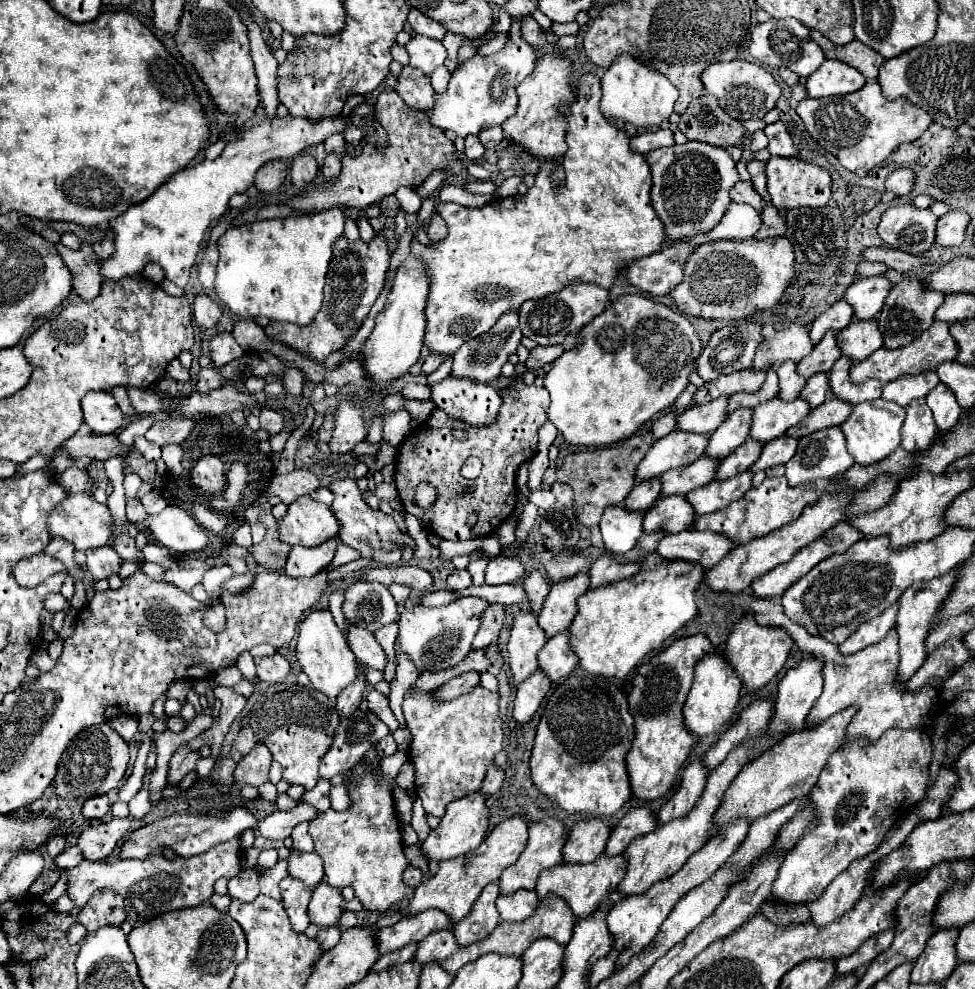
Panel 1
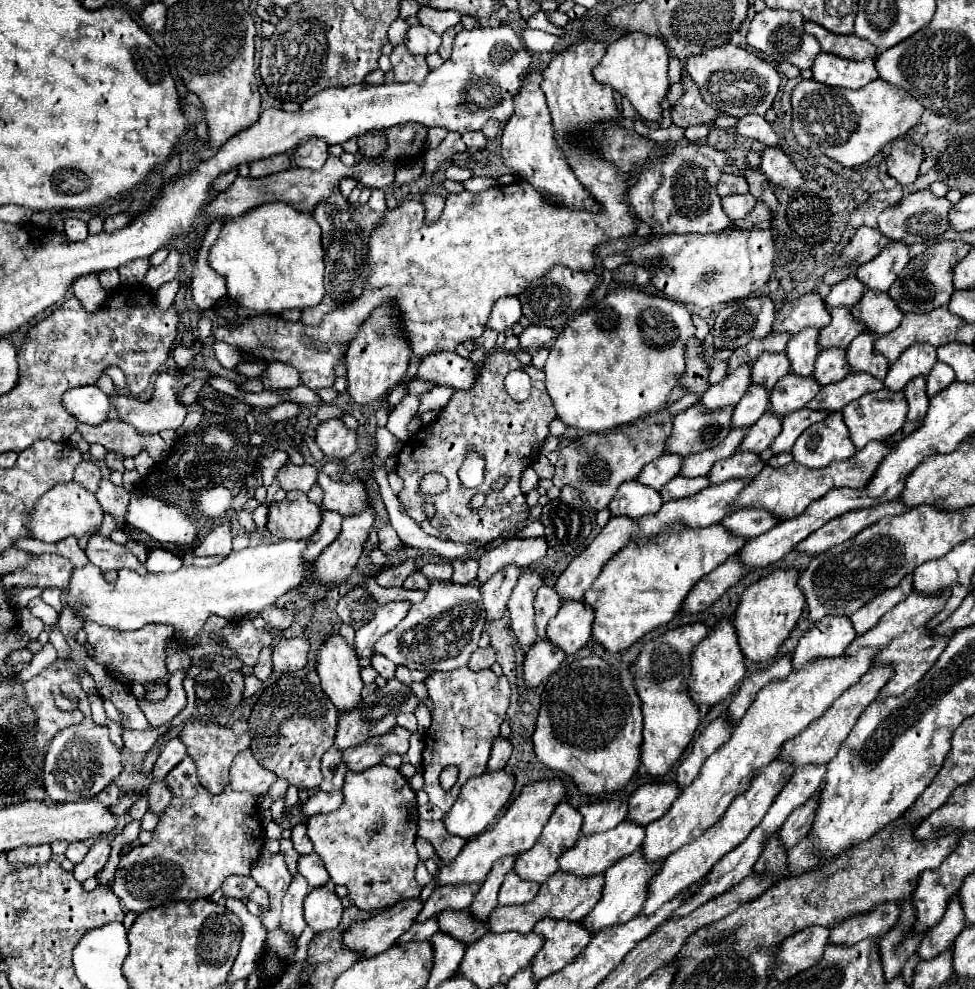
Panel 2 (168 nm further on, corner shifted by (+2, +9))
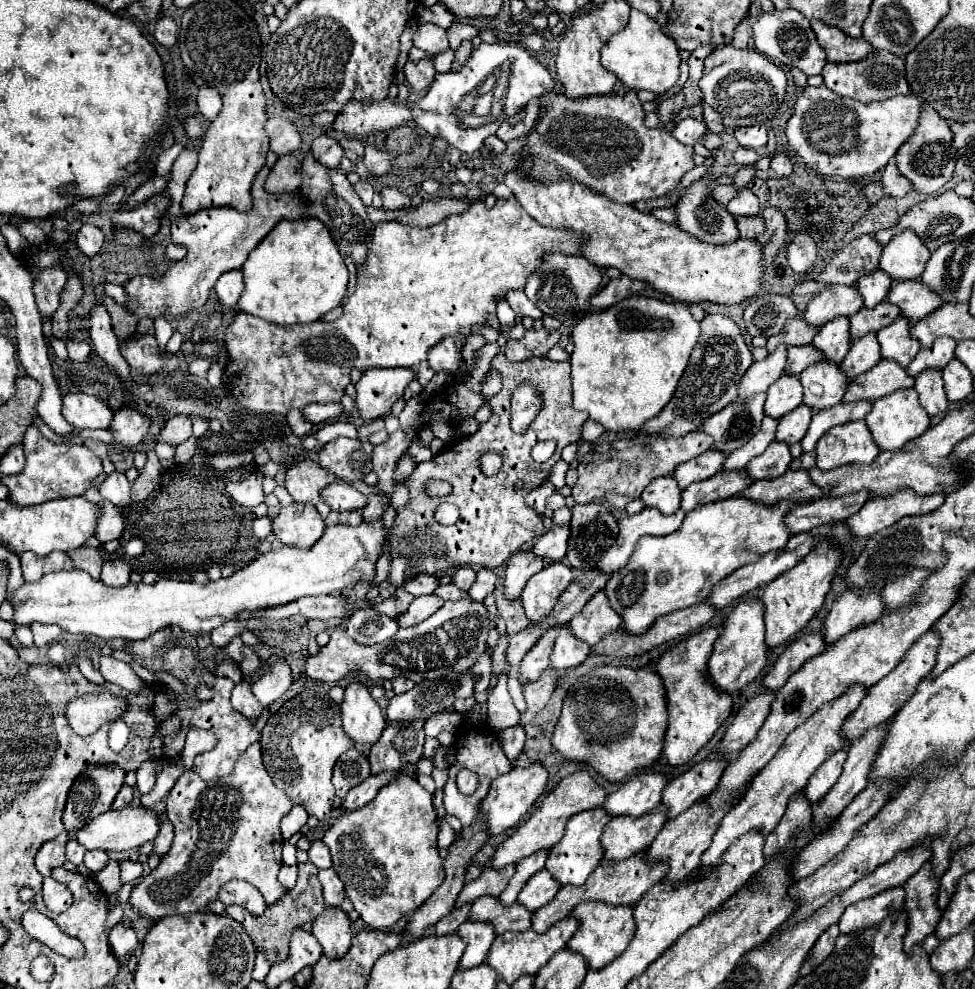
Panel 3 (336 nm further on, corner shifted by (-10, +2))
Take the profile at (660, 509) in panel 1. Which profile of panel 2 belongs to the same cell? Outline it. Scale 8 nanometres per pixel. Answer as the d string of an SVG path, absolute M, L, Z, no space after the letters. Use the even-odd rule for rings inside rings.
M673 477L667 485L663 485L663 489L659 491L663 503L671 501L671 499L683 499L683 497L691 497L695 493L699 493L701 489L709 487L707 477L695 477L695 479L685 479L685 477Z

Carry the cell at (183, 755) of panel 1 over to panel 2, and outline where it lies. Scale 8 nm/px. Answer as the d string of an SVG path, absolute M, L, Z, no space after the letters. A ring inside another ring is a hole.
M155 779L151 785L149 785L149 809L155 811L155 813L163 813L169 803L171 803L171 789L169 785L163 781L163 779Z

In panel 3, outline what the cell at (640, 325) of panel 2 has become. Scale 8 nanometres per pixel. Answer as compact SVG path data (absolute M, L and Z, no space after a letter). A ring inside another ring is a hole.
M631 296L631 298L625 298L621 302L617 302L615 306L607 308L605 312L595 312L595 314L587 314L573 330L573 342L575 342L575 350L571 354L571 378L573 378L573 404L575 404L575 410L585 410L589 412L589 418L603 424L605 430L611 430L611 432L633 432L633 430L639 430L639 426L643 426L643 422L647 422L649 418L655 418L655 414L659 414L663 410L663 406L671 400L675 388L677 388L677 382L689 362L689 356L691 356L691 350L695 346L699 338L699 322L691 316L689 308L685 304L679 304L679 302L663 302L663 300L657 300L657 298L647 298L647 296Z

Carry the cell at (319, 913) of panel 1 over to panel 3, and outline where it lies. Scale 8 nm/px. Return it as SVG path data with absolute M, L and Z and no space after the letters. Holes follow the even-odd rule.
M327 908L313 926L313 936L329 958L343 958L351 946L351 920L341 908Z

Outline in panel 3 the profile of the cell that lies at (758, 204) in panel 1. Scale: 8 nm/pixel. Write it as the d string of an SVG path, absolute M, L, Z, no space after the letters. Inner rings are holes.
M717 184L713 190L711 190L711 198L713 200L717 200L721 206L727 206L727 202L735 196L735 186L731 186L731 184L727 184L727 186L721 186L721 184Z

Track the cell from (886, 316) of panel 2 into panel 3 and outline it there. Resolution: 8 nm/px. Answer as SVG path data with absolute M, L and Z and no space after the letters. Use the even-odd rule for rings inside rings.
M919 280L893 284L887 300L897 304L901 308L901 316L911 318L913 324L943 304L943 298L939 298L939 294Z

